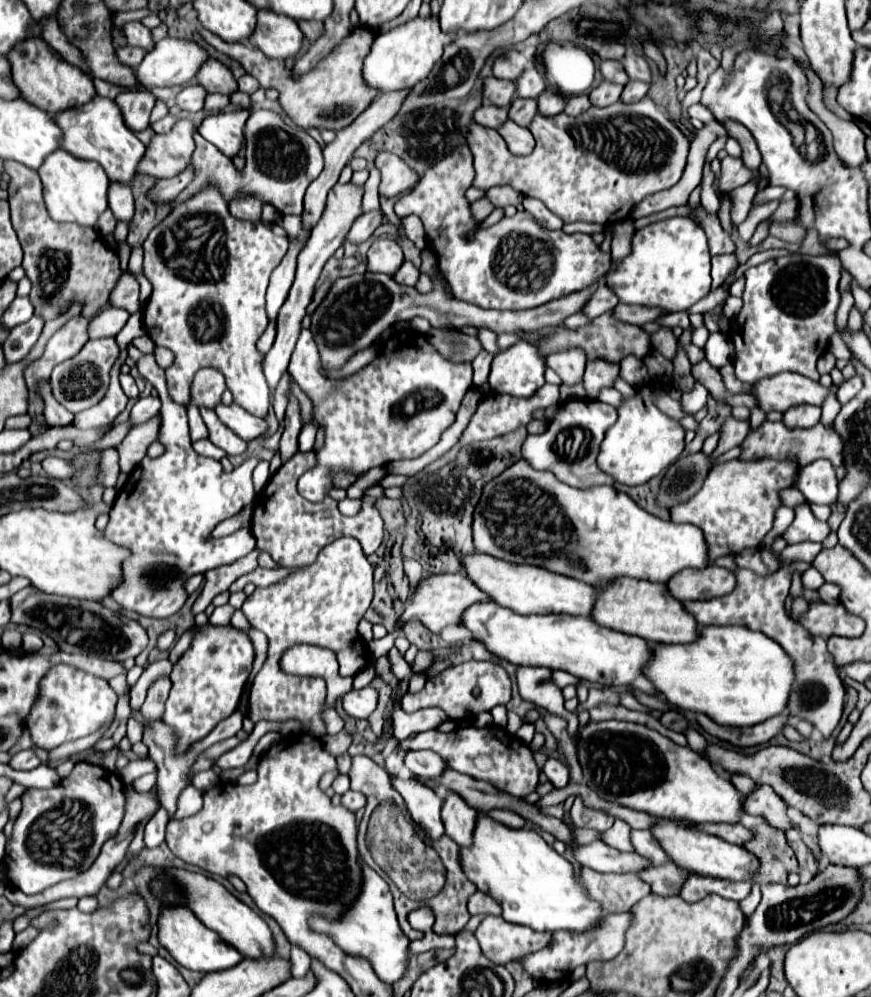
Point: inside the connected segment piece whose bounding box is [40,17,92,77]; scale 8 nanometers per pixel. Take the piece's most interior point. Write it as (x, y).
(53, 36)

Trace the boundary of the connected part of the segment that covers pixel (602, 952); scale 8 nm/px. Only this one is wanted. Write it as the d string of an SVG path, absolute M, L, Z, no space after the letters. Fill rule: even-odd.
M616 913L616 915L606 915L604 923L600 923L600 927L594 927L588 933L556 931L552 935L552 943L548 947L524 957L520 963L538 981L562 981L562 979L568 979L570 973L578 965L586 965L590 961L614 959L624 949L624 935L628 931L628 923L632 923L632 913Z

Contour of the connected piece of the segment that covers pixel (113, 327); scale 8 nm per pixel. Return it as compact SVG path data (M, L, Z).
M106 307L102 309L96 317L90 319L88 323L88 335L90 339L98 339L98 337L116 337L120 333L120 329L126 325L128 321L128 311L124 309L116 309L116 307Z

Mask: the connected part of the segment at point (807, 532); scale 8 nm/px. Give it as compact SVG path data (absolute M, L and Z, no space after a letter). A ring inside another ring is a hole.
M808 503L796 507L796 519L794 523L786 529L786 533L782 535L786 539L786 543L800 543L800 541L816 541L816 543L822 543L826 537L828 537L830 529L828 529L828 523L824 521L818 521Z

